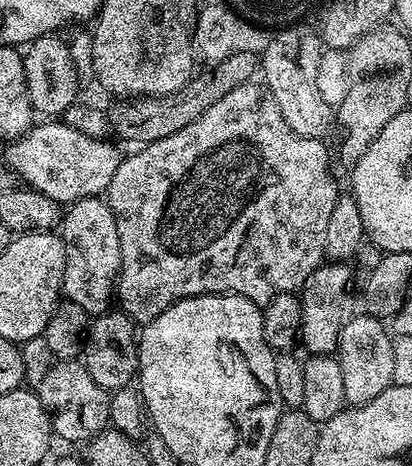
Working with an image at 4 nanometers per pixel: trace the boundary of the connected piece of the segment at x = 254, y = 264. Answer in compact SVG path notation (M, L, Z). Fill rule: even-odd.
M249 83L234 87L234 91L230 91L230 95L222 95L222 99L218 99L218 103L214 103L214 107L210 107L202 116L194 123L190 123L186 127L182 127L178 131L174 131L170 135L166 135L166 139L158 139L157 141L147 142L137 153L132 153L121 160L120 165L114 171L114 179L110 179L106 190L106 202L113 217L117 221L118 239L121 240L121 269L120 277L116 282L115 296L120 297L119 308L127 313L133 321L137 323L147 323L154 320L158 315L162 315L162 311L166 311L174 302L180 301L183 297L197 297L200 293L236 293L240 297L245 297L257 303L266 303L270 299L274 299L274 295L279 293L296 293L304 288L306 279L310 279L310 275L325 260L324 240L326 239L326 222L330 220L330 211L334 211L334 203L338 196L336 183L332 179L331 173L328 171L328 149L324 146L325 142L318 137L303 137L294 131L290 131L286 119L282 119L282 111L278 111L278 103L274 103L274 99L268 93L267 88L260 83Z

